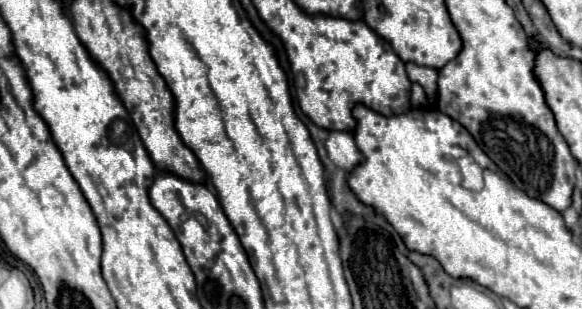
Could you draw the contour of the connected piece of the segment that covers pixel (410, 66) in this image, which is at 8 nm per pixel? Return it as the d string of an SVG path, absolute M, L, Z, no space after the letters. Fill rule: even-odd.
M407 62L405 68L407 68L409 80L423 86L429 104L435 104L435 96L437 96L437 70L435 68L427 68L427 66L419 66L419 64L413 64L413 62Z

